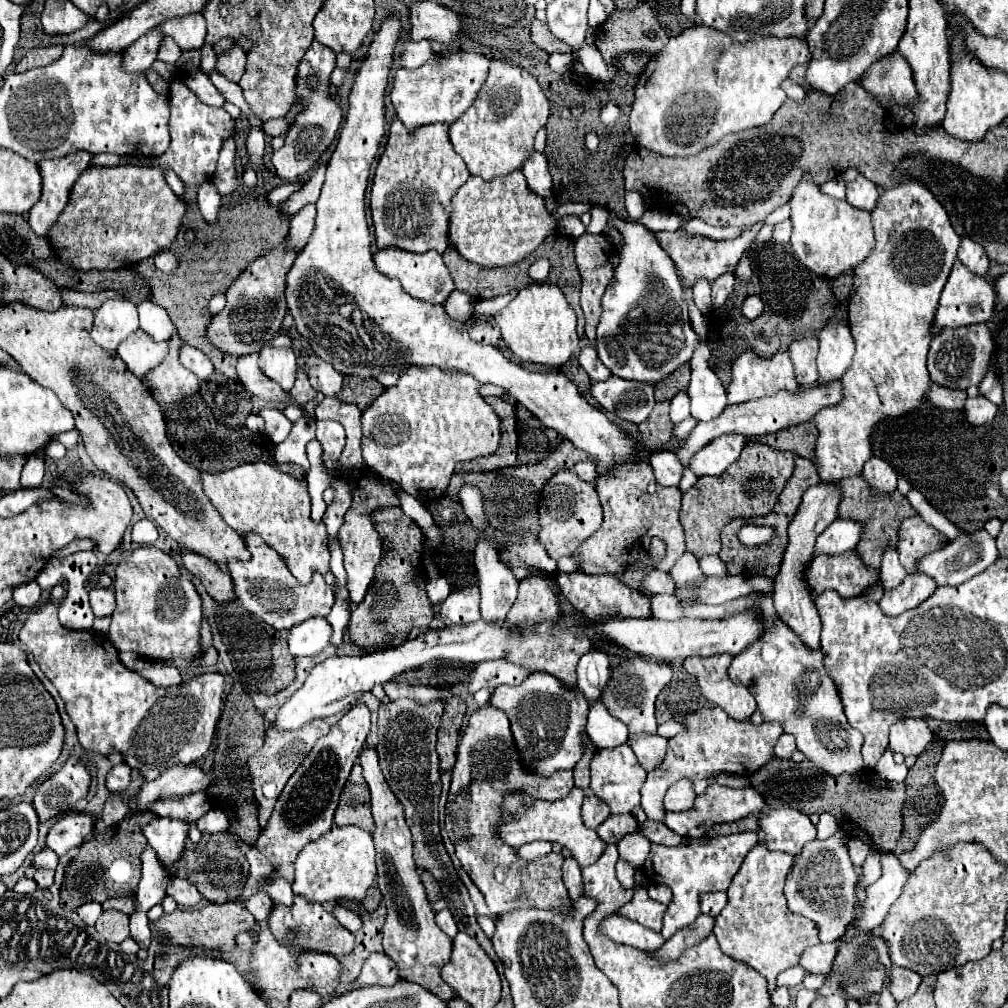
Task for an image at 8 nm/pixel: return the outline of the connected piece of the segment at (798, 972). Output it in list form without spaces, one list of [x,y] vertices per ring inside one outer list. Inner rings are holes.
[[[799,966],[787,968],[787,970],[783,970],[783,972],[777,976],[777,988],[781,988],[781,986],[793,988],[793,986],[801,984],[803,976],[805,976],[805,970],[803,970],[803,968],[799,968]]]

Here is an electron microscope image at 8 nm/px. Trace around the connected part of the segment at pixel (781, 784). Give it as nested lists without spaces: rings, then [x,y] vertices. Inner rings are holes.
[[[773,758],[749,778],[751,786],[765,798],[769,808],[795,808],[803,814],[831,812],[841,830],[853,838],[859,838],[877,852],[891,852],[901,836],[903,826],[903,804],[905,804],[905,784],[887,782],[877,776],[875,770],[863,768],[857,774],[843,774],[837,778],[827,776],[809,760],[793,762]]]

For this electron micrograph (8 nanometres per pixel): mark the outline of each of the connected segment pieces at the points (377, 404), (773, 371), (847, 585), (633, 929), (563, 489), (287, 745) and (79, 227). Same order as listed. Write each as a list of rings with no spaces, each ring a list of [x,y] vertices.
[[[409,366],[399,376],[399,382],[385,388],[385,392],[363,412],[363,460],[379,476],[397,482],[401,490],[415,496],[419,502],[441,498],[457,464],[491,456],[499,448],[501,420],[479,394],[479,388],[481,384],[469,374],[445,372],[437,366]]]
[[[743,352],[733,362],[731,384],[727,388],[727,402],[747,402],[779,390],[795,390],[793,364],[787,352],[779,352],[771,358],[761,358],[753,352]]]
[[[847,552],[839,556],[815,556],[807,570],[807,582],[813,598],[827,588],[837,590],[843,598],[859,596],[869,584],[877,580],[879,574],[863,568],[857,552]]]
[[[615,914],[607,916],[607,920],[603,920],[599,924],[599,932],[617,944],[633,946],[633,948],[645,950],[645,952],[657,950],[665,942],[659,932],[649,932],[649,928],[643,928],[637,922],[615,916]]]
[[[561,470],[549,480],[547,490],[543,490],[539,518],[541,518],[539,542],[545,546],[551,558],[559,560],[561,556],[571,556],[601,526],[603,510],[593,484],[579,480],[573,470]]]
[[[315,720],[315,722],[307,724],[307,728],[299,728],[295,732],[275,732],[275,730],[267,730],[263,748],[257,754],[253,754],[251,760],[249,760],[249,770],[251,770],[251,778],[253,778],[255,798],[259,802],[259,824],[261,826],[267,824],[267,816],[271,816],[271,808],[273,808],[279,792],[283,790],[283,786],[291,778],[291,774],[307,758],[307,754],[311,752],[311,748],[315,746],[315,742],[321,736],[325,736],[327,732],[329,732],[329,726],[325,724],[325,720]]]
[[[91,166],[75,182],[69,204],[61,212],[55,228],[49,232],[49,244],[57,258],[69,262],[77,270],[111,270],[137,264],[161,250],[167,250],[175,240],[185,202],[169,188],[163,172],[155,166]]]

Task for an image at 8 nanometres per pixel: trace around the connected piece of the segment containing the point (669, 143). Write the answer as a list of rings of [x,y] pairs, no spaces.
[[[703,24],[691,26],[681,34],[669,38],[659,54],[655,54],[647,68],[639,74],[635,86],[635,102],[629,114],[629,128],[639,138],[639,144],[663,156],[693,156],[701,150],[717,144],[723,136],[741,132],[747,128],[767,124],[777,108],[787,98],[781,90],[781,82],[789,70],[797,64],[809,62],[809,48],[805,40],[795,38],[771,38],[757,36],[747,44],[739,44],[723,32],[715,32]]]

